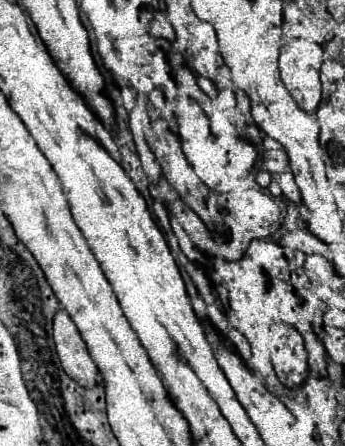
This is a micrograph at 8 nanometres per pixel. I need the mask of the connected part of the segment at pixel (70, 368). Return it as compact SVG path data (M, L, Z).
M58 311L54 315L52 321L52 339L56 345L56 353L62 365L62 371L74 379L74 383L78 383L78 387L94 387L96 383L96 365L84 345L84 341L80 339L80 335L76 333L72 321L68 319L68 315L64 311Z

